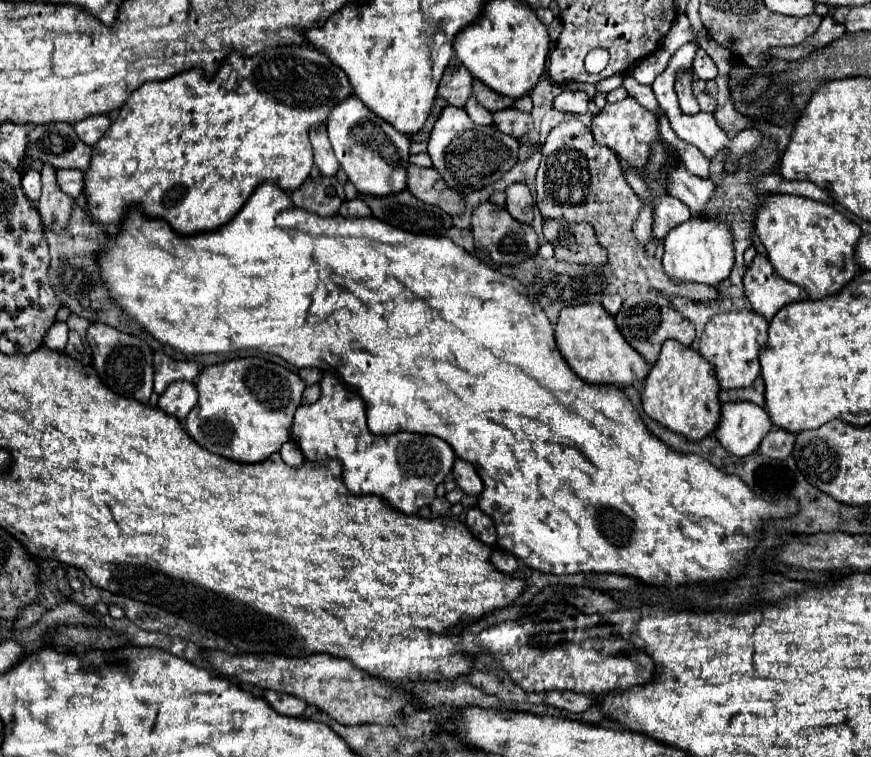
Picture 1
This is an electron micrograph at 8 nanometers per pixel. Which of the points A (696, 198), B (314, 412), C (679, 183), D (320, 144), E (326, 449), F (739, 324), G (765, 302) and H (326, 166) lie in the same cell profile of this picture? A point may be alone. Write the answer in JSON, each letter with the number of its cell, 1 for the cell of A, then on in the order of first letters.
{"A":1,"B":2,"C":1,"D":3,"E":2,"F":4,"G":5,"H":3}

